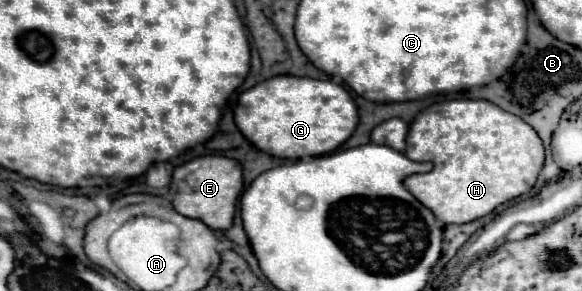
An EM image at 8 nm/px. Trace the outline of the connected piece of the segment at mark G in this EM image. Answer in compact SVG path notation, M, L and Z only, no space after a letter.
M274 76L244 90L234 108L240 132L262 152L276 158L322 156L342 146L358 126L358 110L340 82L296 76Z

